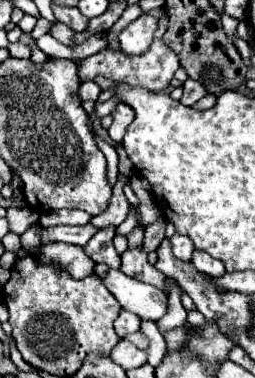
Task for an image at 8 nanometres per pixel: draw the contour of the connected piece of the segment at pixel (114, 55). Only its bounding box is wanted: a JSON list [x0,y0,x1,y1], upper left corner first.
[77,40,179,92]

